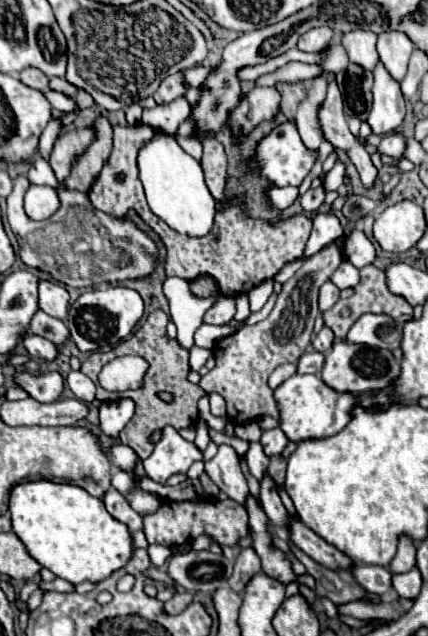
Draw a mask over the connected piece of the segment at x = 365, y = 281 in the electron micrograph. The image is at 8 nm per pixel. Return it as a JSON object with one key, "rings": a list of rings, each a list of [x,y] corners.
{"rings":[[[374,265],[362,267],[362,279],[360,279],[360,283],[356,285],[356,291],[354,291],[352,297],[340,299],[332,309],[324,311],[322,315],[324,315],[326,327],[330,327],[336,337],[344,339],[346,333],[348,333],[348,329],[354,325],[354,321],[356,321],[358,317],[362,317],[364,313],[386,313],[386,315],[390,315],[390,317],[392,317],[394,321],[398,321],[398,323],[404,323],[404,321],[410,321],[410,319],[412,319],[412,305],[410,305],[404,297],[398,297],[398,295],[394,295],[394,293],[388,291],[384,271],[378,269],[378,267],[374,267]]]}

